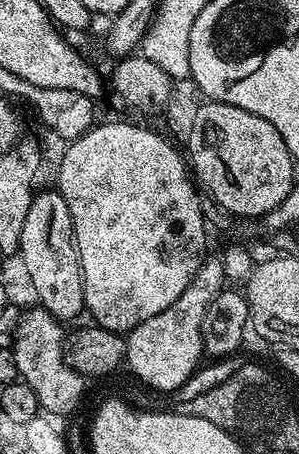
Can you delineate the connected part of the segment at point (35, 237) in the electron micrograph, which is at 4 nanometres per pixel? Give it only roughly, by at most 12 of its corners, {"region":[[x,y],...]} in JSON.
{"region":[[38,192],[20,257],[33,293],[62,323],[86,312],[71,211]]}

